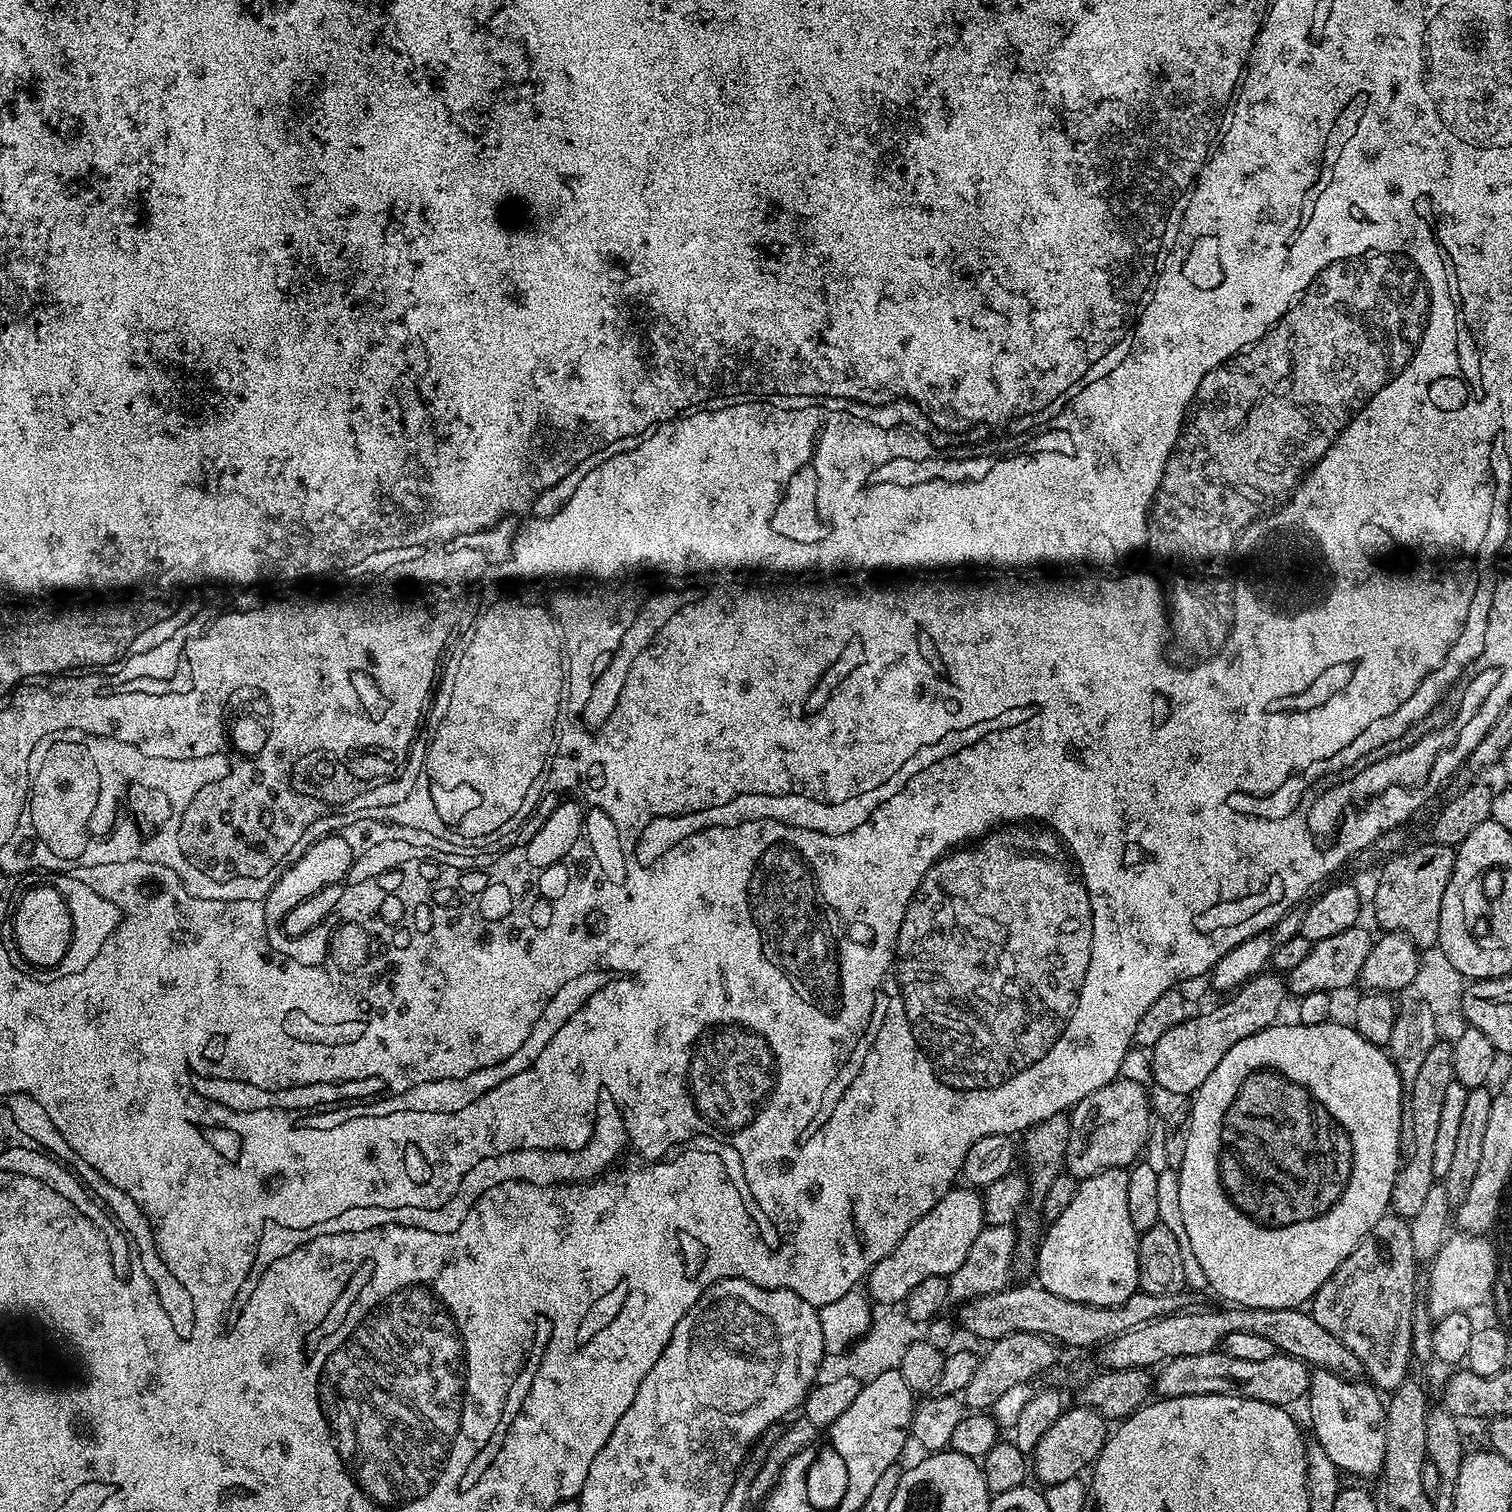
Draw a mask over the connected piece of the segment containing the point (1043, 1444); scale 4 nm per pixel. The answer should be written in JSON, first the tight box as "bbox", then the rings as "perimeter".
{"bbox":[1030,1407,1110,1486],"perimeter":[[[1065,1407],[1061,1411],[1054,1426],[1042,1434],[1038,1446],[1030,1454],[1031,1471],[1041,1480],[1041,1485],[1049,1486],[1079,1477],[1083,1468],[1084,1471],[1091,1469],[1108,1441],[1110,1428],[1104,1417],[1099,1416],[1095,1408],[1075,1407]]]}

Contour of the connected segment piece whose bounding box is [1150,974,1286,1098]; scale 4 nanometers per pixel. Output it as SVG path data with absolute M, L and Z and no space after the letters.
M1261 974L1252 977L1247 984L1243 984L1221 1008L1212 1008L1201 1016L1189 1015L1171 1030L1166 1030L1162 1038L1150 1050L1152 1065L1152 1079L1155 1086L1165 1088L1176 1096L1191 1097L1210 1078L1210 1073L1222 1058L1242 1038L1250 1038L1262 1030L1266 1030L1271 1024L1281 1019L1280 1007L1286 997L1286 984L1279 975Z

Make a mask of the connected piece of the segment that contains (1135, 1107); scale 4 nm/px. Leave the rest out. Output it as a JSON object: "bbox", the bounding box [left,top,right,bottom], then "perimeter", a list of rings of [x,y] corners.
{"bbox":[1064,1078,1152,1181],"perimeter":[[[1117,1078],[1112,1083],[1102,1086],[1102,1090],[1094,1090],[1076,1107],[1071,1109],[1070,1138],[1066,1142],[1066,1154],[1064,1155],[1064,1168],[1067,1175],[1075,1176],[1077,1181],[1082,1181],[1088,1176],[1098,1174],[1102,1170],[1111,1168],[1127,1169],[1141,1159],[1140,1151],[1148,1140],[1148,1131],[1152,1128],[1152,1108],[1148,1105],[1149,1089],[1143,1084]]]}

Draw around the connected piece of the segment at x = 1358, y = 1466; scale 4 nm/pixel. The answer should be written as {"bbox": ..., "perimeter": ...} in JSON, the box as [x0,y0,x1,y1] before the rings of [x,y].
{"bbox":[1306,1370,1386,1476],"perimeter":[[[1316,1370],[1312,1372],[1310,1386],[1306,1397],[1308,1404],[1308,1420],[1312,1423],[1315,1443],[1326,1450],[1326,1455],[1334,1461],[1334,1466],[1340,1468],[1341,1473],[1352,1476],[1376,1476],[1384,1471],[1386,1458],[1386,1404],[1381,1393],[1371,1383],[1360,1378],[1339,1376],[1333,1372]]]}

